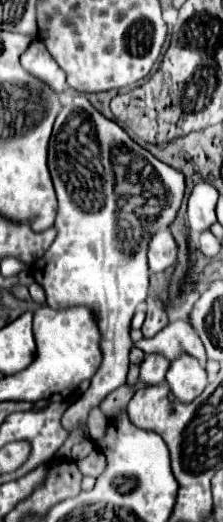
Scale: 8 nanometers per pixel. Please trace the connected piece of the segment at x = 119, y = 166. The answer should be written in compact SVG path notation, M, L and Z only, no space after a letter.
M77 95L69 105L57 115L53 135L49 141L49 171L57 191L59 211L57 211L57 237L47 249L45 257L31 267L33 279L45 289L47 305L51 309L69 309L83 305L93 311L97 327L101 331L101 353L103 361L97 373L91 377L89 389L67 407L63 413L63 427L73 431L79 425L85 425L89 409L99 405L101 399L125 383L129 367L129 351L133 341L129 337L131 317L135 307L145 301L149 289L149 267L147 267L147 247L151 235L163 227L163 223L173 223L183 195L185 195L185 175L171 165L165 165L153 157L147 149L137 145L115 121L105 119L85 95Z

